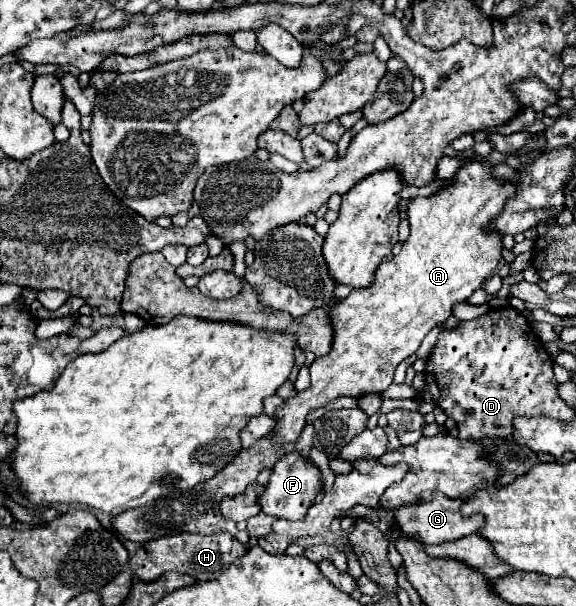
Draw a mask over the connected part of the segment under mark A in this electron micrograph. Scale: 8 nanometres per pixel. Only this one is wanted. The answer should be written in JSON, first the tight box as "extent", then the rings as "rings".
{"extent":[277,159,517,443],"rings":[[[473,159],[459,167],[449,185],[409,203],[409,239],[399,255],[377,267],[369,287],[353,289],[349,297],[333,307],[329,315],[335,325],[333,349],[329,355],[313,361],[311,387],[277,409],[277,443],[295,441],[311,409],[323,407],[335,397],[381,393],[393,383],[397,365],[411,357],[423,337],[451,315],[453,305],[467,301],[497,269],[503,259],[503,235],[489,225],[515,193],[517,185],[497,179],[493,165]]]}

